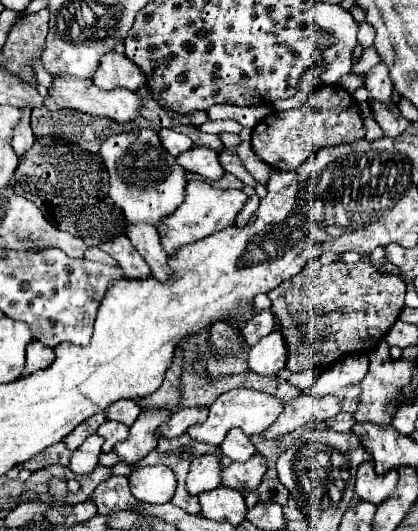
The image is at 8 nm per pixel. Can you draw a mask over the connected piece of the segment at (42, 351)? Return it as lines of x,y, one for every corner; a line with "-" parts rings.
31,342
27,346
27,364
23,370
23,376
29,376
37,370
45,370
53,364
53,350
47,346
41,346
41,342

